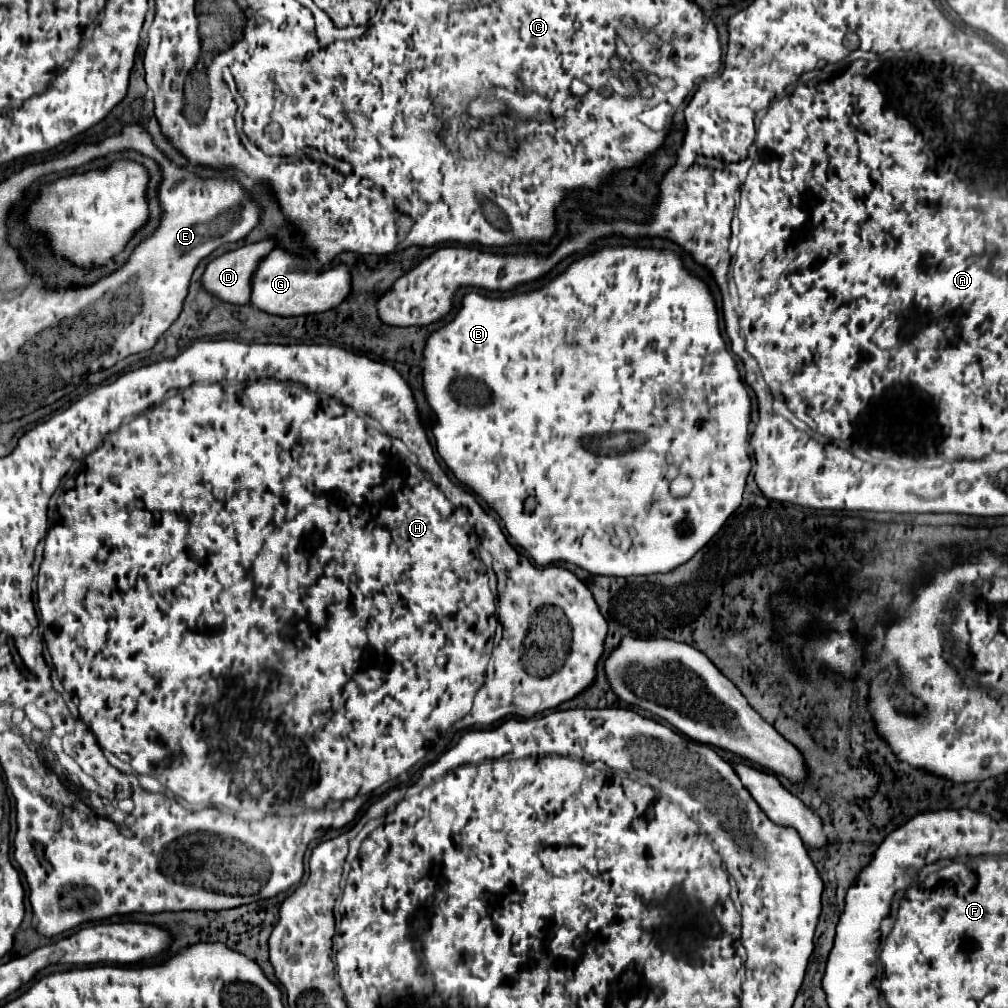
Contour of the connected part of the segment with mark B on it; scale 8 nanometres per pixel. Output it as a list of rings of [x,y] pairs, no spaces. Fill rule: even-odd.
[[[604,247],[598,253],[574,261],[560,277],[552,279],[544,289],[506,299],[488,299],[478,293],[468,293],[454,321],[428,337],[422,369],[424,393],[434,413],[432,433],[436,437],[438,455],[446,461],[458,481],[466,483],[472,491],[476,491],[502,517],[506,531],[514,537],[520,547],[530,553],[530,557],[538,565],[568,561],[594,575],[616,577],[668,573],[672,571],[672,567],[686,563],[696,551],[700,551],[700,547],[704,547],[704,543],[708,543],[708,539],[712,539],[712,535],[720,531],[728,515],[732,515],[732,511],[736,511],[736,507],[740,507],[742,503],[746,477],[750,473],[750,397],[746,387],[742,385],[736,361],[732,359],[720,335],[718,313],[708,287],[698,277],[690,275],[684,269],[682,259],[672,251],[640,247]],[[678,473],[684,473],[694,481],[692,493],[680,499],[670,495],[670,481]]]

